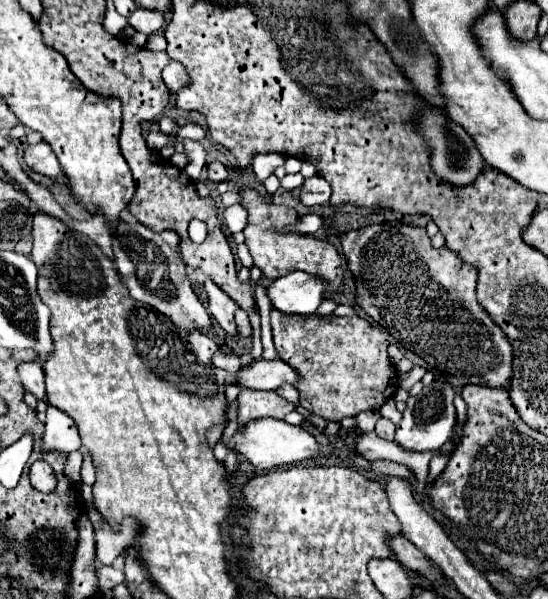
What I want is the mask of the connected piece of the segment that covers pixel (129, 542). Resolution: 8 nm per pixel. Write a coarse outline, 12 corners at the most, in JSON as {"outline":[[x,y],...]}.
{"outline":[[128,518],[114,530],[96,532],[96,560],[110,566],[134,546],[138,522]]}

